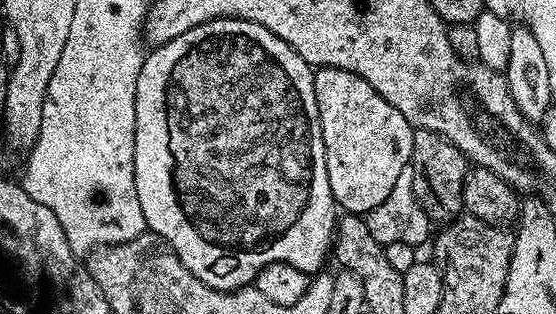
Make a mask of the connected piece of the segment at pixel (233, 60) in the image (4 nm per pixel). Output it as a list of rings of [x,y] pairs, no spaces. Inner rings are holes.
[[[214,18],[209,22],[203,22],[198,24],[198,28],[190,28],[186,32],[182,32],[182,36],[155,47],[151,53],[145,57],[142,68],[138,72],[138,88],[134,104],[134,188],[138,188],[138,204],[142,204],[142,216],[146,216],[148,230],[157,234],[163,242],[167,242],[178,256],[178,260],[182,260],[182,264],[186,264],[186,268],[190,268],[190,272],[194,272],[194,276],[198,276],[198,280],[202,280],[202,284],[215,290],[241,290],[244,286],[251,286],[257,281],[256,273],[259,270],[260,273],[267,271],[268,266],[275,262],[290,264],[309,276],[323,271],[325,269],[324,261],[330,258],[338,207],[330,192],[330,176],[326,176],[326,148],[322,140],[322,124],[318,116],[318,100],[314,92],[316,76],[313,67],[309,66],[306,60],[302,60],[302,56],[298,56],[298,52],[294,52],[294,48],[290,48],[290,44],[286,44],[286,40],[274,36],[274,32],[270,32],[262,24],[254,24],[241,18]]]

